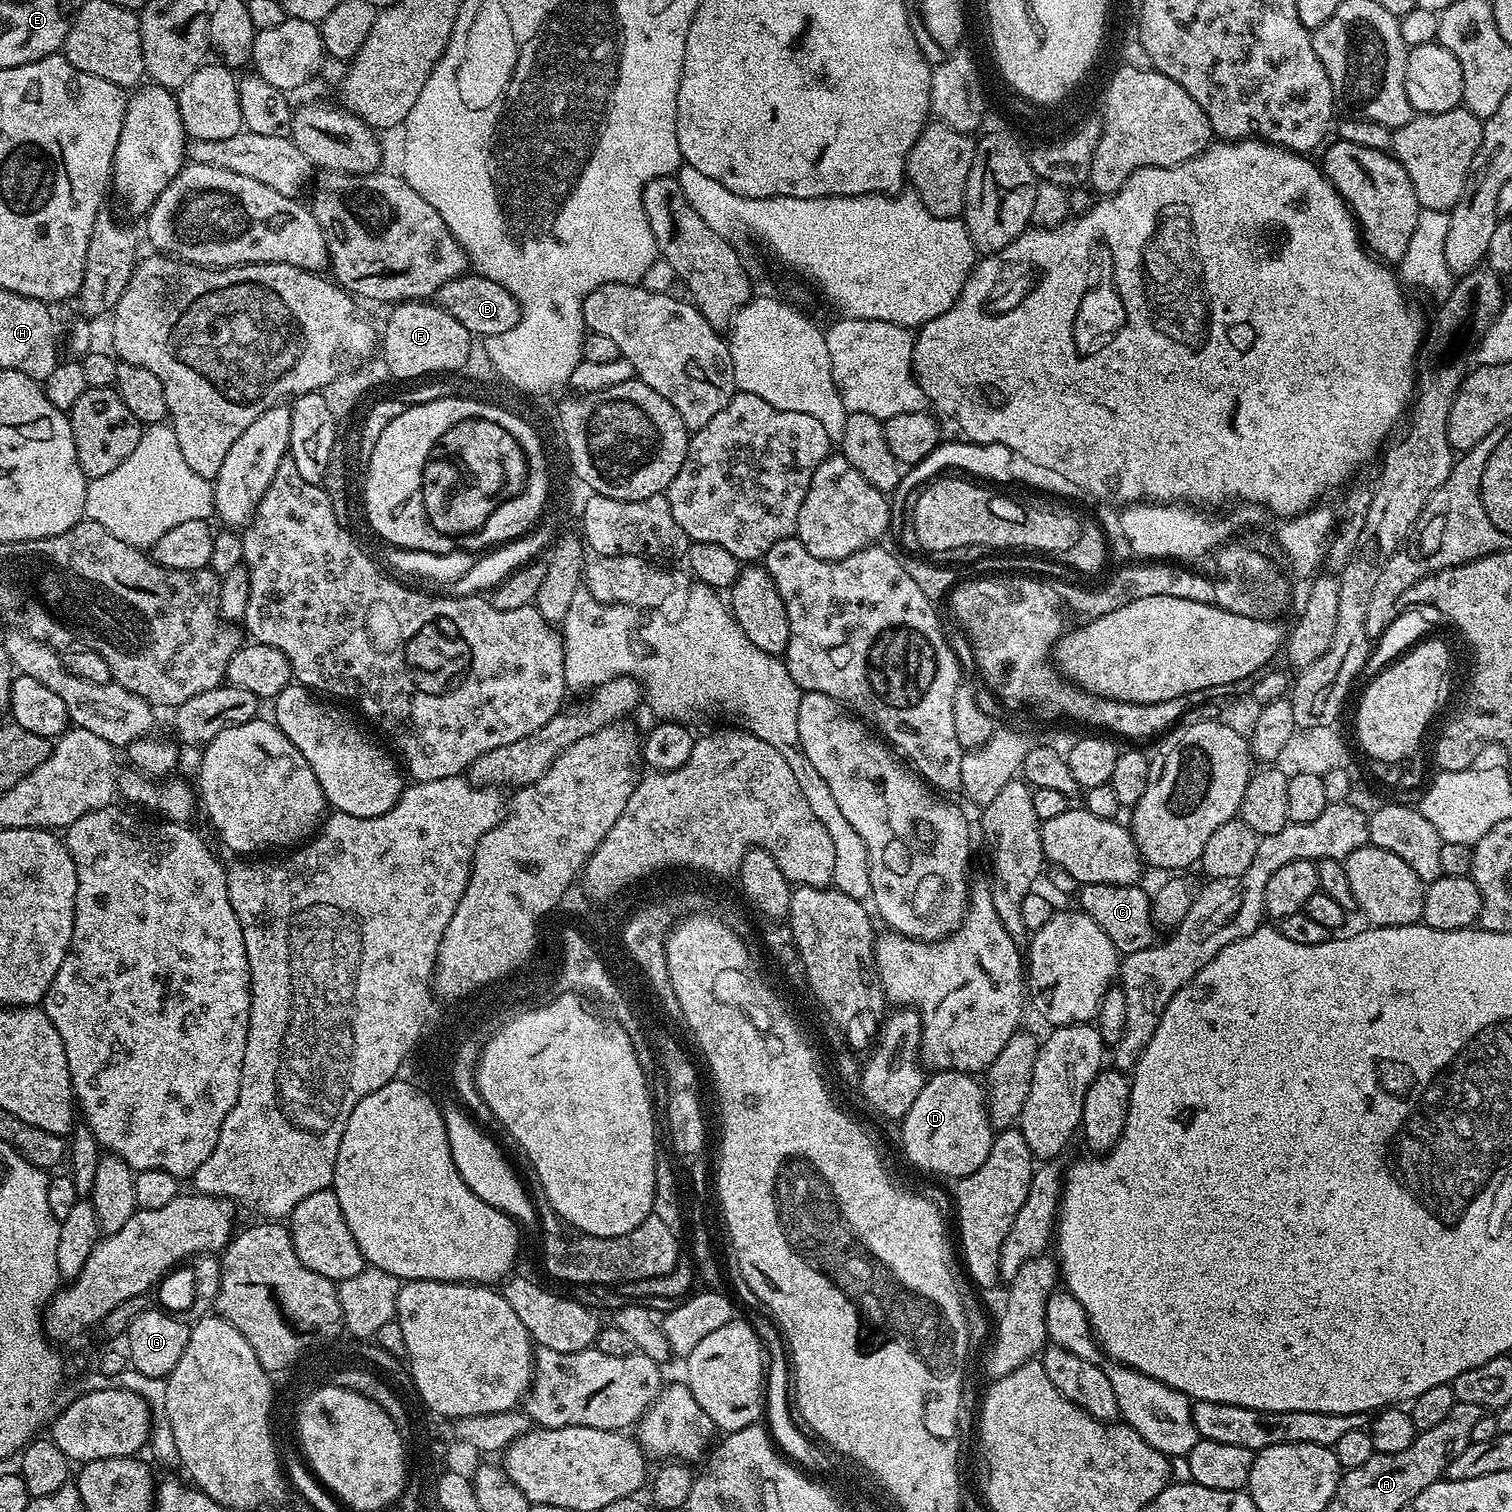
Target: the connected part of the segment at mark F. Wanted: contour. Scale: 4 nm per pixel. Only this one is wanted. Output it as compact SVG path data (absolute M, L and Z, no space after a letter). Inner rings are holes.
M410 300L400 302L388 316L382 328L382 339L387 349L388 364L398 376L413 376L428 369L453 368L464 360L467 352L466 326L458 322L436 302Z

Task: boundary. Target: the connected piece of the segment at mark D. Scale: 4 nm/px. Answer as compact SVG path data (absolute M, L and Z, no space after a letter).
M933 1071L925 1079L918 1098L914 1098L914 1106L904 1116L900 1132L900 1140L904 1143L904 1156L916 1168L924 1172L933 1172L936 1176L952 1176L959 1178L969 1176L982 1162L986 1162L986 1154L990 1154L994 1129L988 1121L988 1102L986 1088L980 1084L975 1075L967 1072Z

